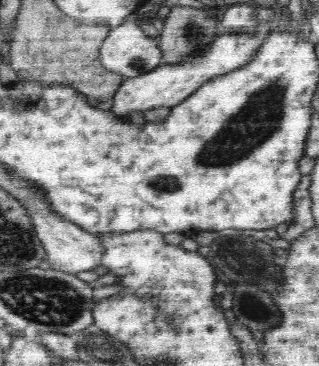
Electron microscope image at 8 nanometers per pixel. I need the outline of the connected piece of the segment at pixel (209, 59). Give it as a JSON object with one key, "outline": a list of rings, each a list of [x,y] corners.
{"outline":[[[258,26],[256,32],[251,35],[219,33],[201,54],[197,54],[193,58],[187,58],[181,64],[175,64],[175,66],[161,64],[151,72],[135,76],[135,78],[124,79],[112,98],[111,112],[115,116],[121,116],[123,120],[129,120],[129,116],[133,112],[147,112],[147,110],[161,108],[161,106],[163,108],[173,108],[177,104],[182,104],[183,100],[186,100],[208,80],[227,74],[247,64],[269,33],[270,30],[267,30],[265,26],[263,28]]]}

